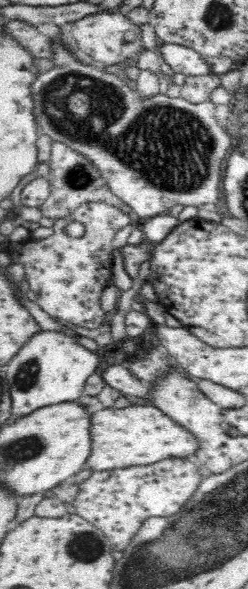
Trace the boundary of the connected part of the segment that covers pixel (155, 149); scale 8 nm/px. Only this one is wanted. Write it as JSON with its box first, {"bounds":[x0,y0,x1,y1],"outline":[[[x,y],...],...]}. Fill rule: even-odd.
{"bounds":[33,37,231,219],"outline":[[[56,37],[51,48],[51,71],[41,73],[33,83],[39,133],[49,135],[55,142],[65,143],[91,160],[113,195],[123,200],[141,219],[165,214],[175,205],[199,207],[205,203],[217,203],[221,195],[221,167],[231,149],[231,135],[219,126],[215,118],[216,105],[210,99],[193,103],[161,92],[151,98],[141,98],[120,75],[110,75],[87,62],[80,62]]]}

